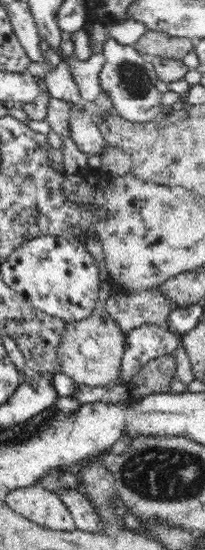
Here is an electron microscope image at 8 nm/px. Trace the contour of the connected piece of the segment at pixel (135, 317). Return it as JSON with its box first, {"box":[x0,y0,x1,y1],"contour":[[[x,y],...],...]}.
{"box":[103,286,171,334],"contour":[[[159,286],[157,288],[131,292],[124,295],[110,294],[109,298],[105,300],[103,307],[115,319],[117,326],[124,334],[143,325],[168,326],[166,322],[169,311],[171,310],[170,300],[165,295],[161,295]]]}

